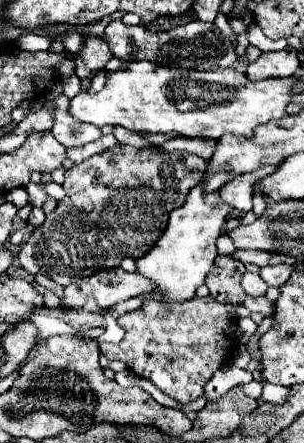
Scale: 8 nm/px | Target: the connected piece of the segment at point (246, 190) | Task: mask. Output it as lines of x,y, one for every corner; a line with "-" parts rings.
264,165
262,169
234,177
230,183
226,183
220,189
222,201
226,201
228,205
234,205
234,209
252,209
254,183
260,181
260,177
268,177
270,173
274,173
274,169
276,165

